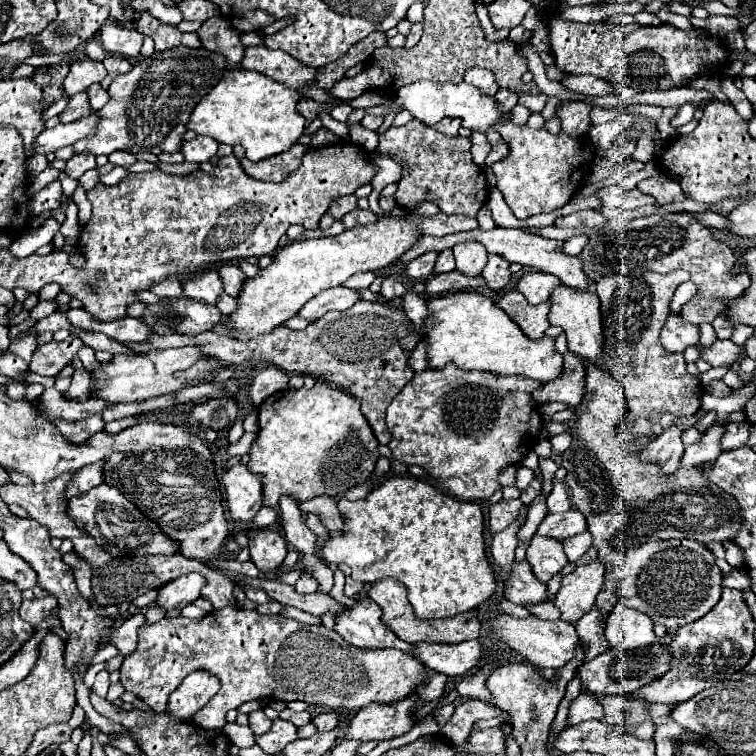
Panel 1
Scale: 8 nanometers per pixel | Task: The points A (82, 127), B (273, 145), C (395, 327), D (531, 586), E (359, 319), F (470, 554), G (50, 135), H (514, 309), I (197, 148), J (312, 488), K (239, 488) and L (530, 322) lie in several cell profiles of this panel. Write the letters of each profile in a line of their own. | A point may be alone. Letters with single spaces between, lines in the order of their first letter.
A G
B
C E
D
F
H L
I
J
K

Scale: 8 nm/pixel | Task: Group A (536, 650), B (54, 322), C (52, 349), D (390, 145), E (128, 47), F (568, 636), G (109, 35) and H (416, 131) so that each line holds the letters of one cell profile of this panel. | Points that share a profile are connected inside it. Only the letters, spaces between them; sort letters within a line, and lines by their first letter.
A F
B
C
D H
E G

